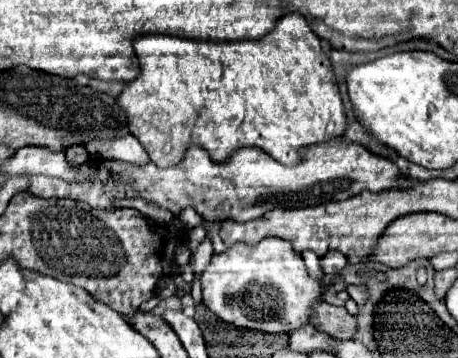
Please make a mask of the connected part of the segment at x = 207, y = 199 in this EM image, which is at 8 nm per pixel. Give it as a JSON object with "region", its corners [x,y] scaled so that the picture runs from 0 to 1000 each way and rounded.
{"region":[[[758,385],[662,419],[662,453],[644,464],[618,464],[600,453],[566,413],[526,413],[509,430],[504,447],[469,458],[456,430],[448,430],[448,419],[421,408],[408,419],[400,453],[373,469],[343,469],[334,458],[290,464],[260,447],[221,447],[212,458],[212,480],[216,492],[186,514],[151,514],[129,497],[72,492],[59,536],[90,553],[177,559],[212,581],[242,581],[247,559],[255,553],[308,547],[312,559],[338,564],[378,598],[421,575],[430,598],[448,603],[448,615],[465,626],[491,609],[509,609],[517,620],[557,615],[600,581],[657,581],[688,575],[697,564],[758,559],[788,542],[793,531],[836,536],[871,525],[867,503],[884,497],[862,453],[823,436],[797,408],[762,397]]]}

